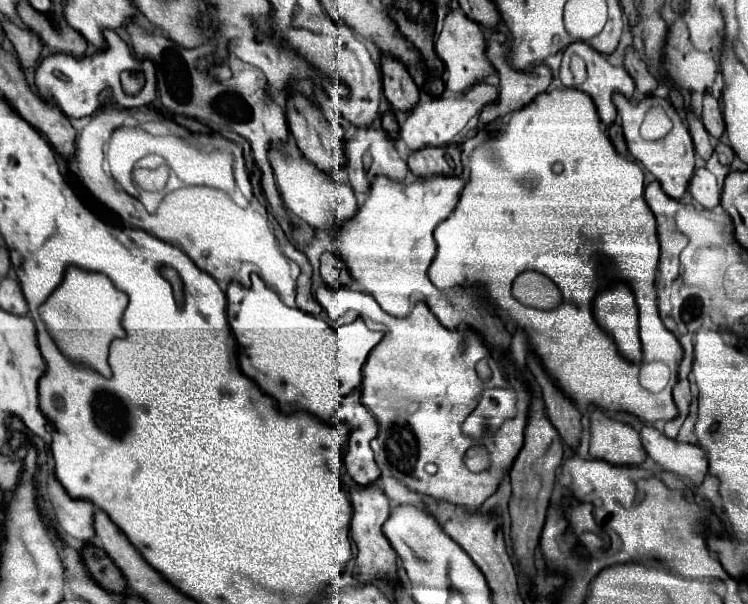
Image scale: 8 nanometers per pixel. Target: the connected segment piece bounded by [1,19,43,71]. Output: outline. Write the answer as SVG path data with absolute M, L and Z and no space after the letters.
M3 19L1 25L3 25L3 31L5 31L7 39L15 47L15 53L19 57L19 63L21 63L23 71L35 69L37 63L39 63L39 57L41 57L41 49L43 49L41 39L33 31L21 29L19 25L15 25L15 23L7 21L7 19Z

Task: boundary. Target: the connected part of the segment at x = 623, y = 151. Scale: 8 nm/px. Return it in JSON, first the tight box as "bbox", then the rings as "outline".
{"bbox":[609,123,627,155],"outline":[[[613,123],[613,125],[609,127],[609,139],[611,139],[611,143],[615,145],[615,149],[617,149],[619,155],[627,155],[627,145],[625,145],[623,131],[621,131],[621,125],[619,125],[619,123]]]}

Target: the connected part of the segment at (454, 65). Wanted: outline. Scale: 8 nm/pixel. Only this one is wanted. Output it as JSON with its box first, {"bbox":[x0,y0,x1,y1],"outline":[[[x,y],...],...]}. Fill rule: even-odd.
{"bbox":[435,9,493,95],"outline":[[[449,9],[443,31],[435,43],[435,51],[441,57],[441,61],[445,63],[445,69],[447,69],[445,85],[451,93],[461,95],[461,93],[469,91],[469,87],[473,87],[479,81],[493,75],[493,67],[489,67],[489,61],[485,59],[485,33],[481,31],[481,27],[477,23],[467,19],[461,11]]]}

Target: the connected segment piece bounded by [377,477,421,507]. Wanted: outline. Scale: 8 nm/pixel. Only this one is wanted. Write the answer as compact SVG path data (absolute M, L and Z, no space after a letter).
M381 477L377 481L377 485L389 497L391 507L399 507L399 505L421 505L421 495L409 491L401 481L397 481L393 477Z

